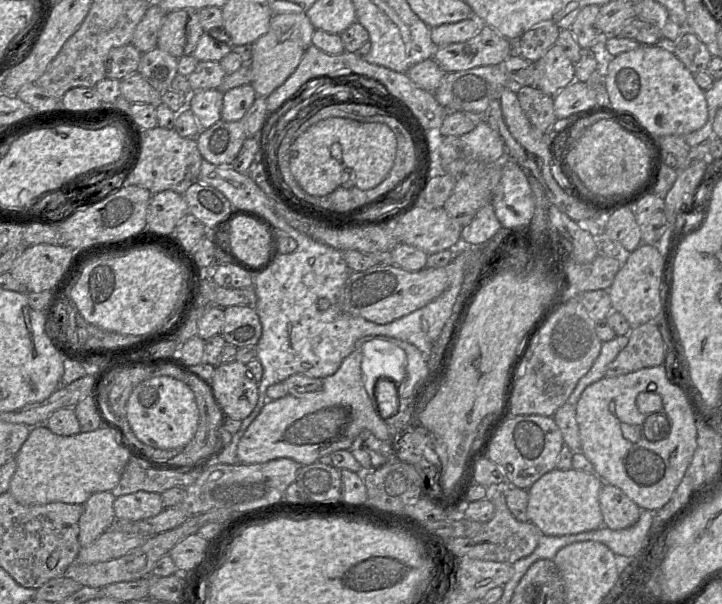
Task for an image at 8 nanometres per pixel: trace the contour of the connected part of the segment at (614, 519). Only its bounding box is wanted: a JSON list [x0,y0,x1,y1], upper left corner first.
[599,483,640,530]

